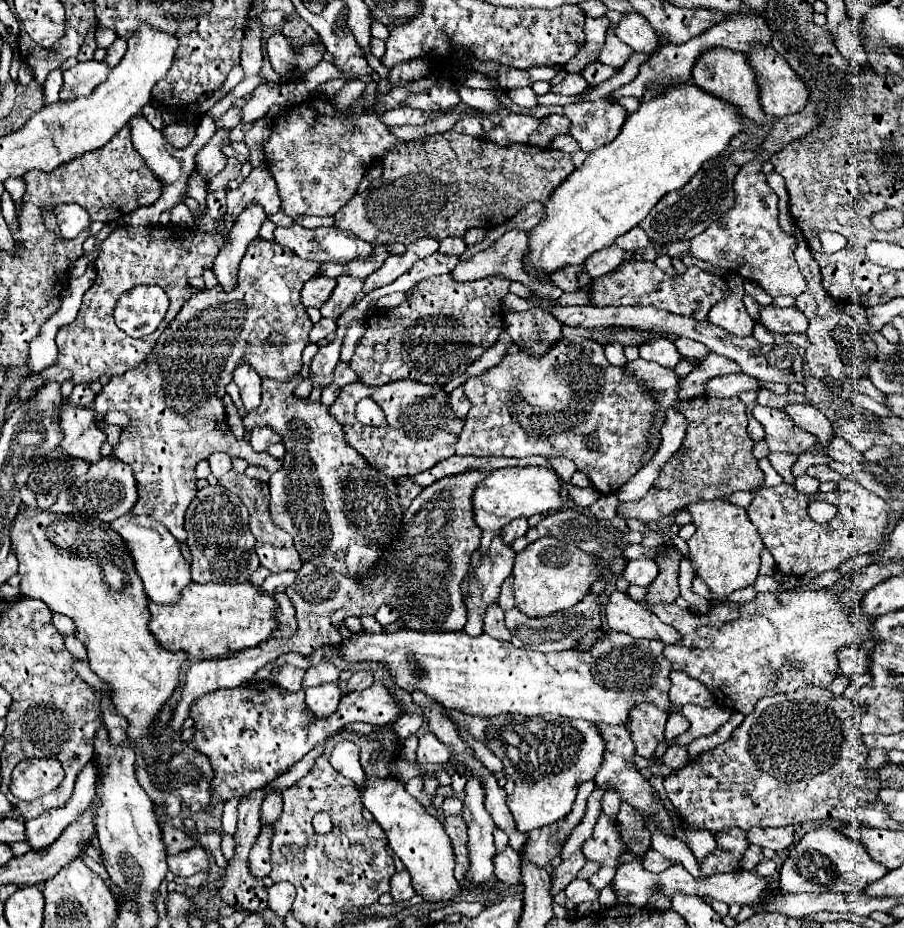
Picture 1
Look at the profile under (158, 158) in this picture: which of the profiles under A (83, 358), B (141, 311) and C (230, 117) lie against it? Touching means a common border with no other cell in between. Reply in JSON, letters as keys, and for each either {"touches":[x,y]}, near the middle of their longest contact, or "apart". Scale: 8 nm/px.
{"A":{"touches":[142,225]},"B":"apart","C":{"touches":[218,117]}}

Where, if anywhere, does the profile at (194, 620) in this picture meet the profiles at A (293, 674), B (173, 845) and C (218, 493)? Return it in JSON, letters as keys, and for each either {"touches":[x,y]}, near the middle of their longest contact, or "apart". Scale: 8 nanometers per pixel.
{"A":"apart","B":"apart","C":{"touches":[219,582]}}

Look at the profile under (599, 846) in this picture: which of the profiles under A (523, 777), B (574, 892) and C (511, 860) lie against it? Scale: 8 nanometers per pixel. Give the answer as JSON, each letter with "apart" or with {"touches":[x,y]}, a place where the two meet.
{"A":"apart","B":{"touches":[592,886]},"C":"apart"}

